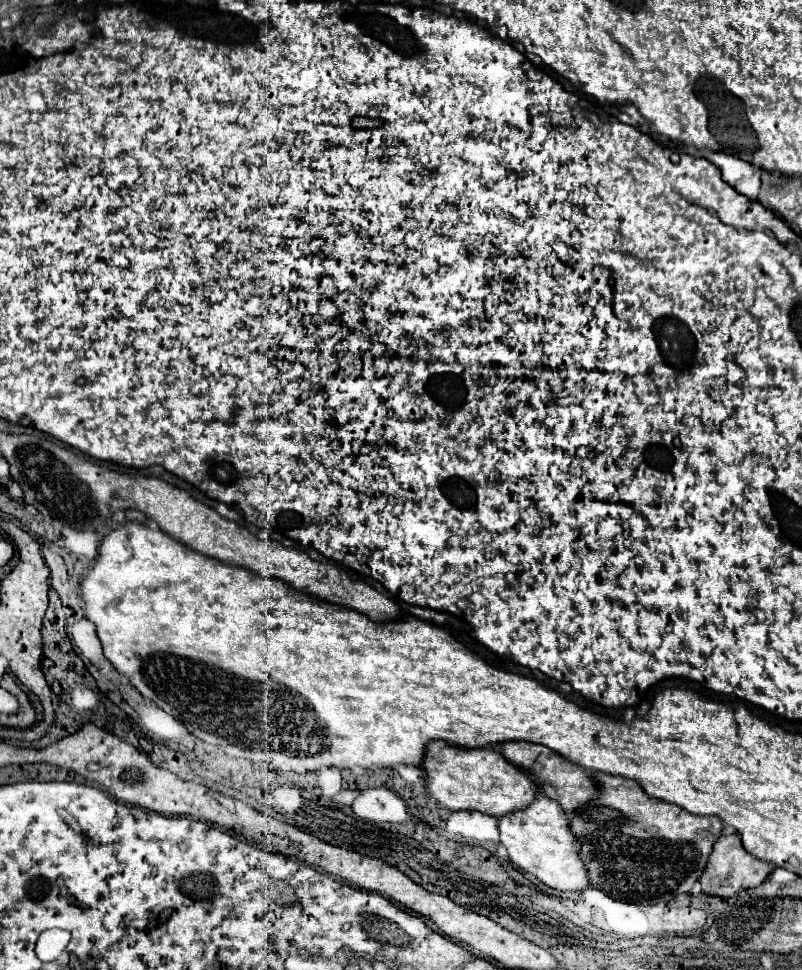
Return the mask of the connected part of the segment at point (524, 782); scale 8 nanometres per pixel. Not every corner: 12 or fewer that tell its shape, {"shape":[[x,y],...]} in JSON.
{"shape":[[428,742],[426,792],[500,818],[538,794],[490,746]]}

